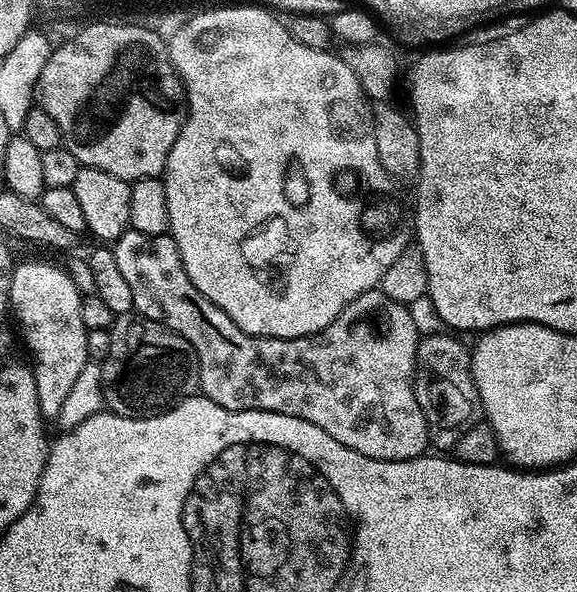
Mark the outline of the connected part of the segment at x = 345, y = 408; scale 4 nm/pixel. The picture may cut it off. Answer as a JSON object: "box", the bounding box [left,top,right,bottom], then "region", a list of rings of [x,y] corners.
{"box":[112,228,430,461],"region":[[[128,228],[125,234],[120,237],[112,246],[115,255],[115,263],[119,263],[119,272],[123,279],[127,279],[127,284],[131,286],[131,299],[133,308],[140,316],[157,321],[161,325],[166,325],[171,331],[175,331],[187,343],[191,343],[197,352],[199,367],[201,368],[201,387],[200,392],[204,396],[210,397],[219,407],[230,409],[231,411],[247,411],[248,409],[258,409],[268,413],[282,413],[303,419],[307,423],[315,423],[315,427],[323,427],[331,439],[339,439],[343,447],[351,447],[351,451],[359,451],[359,455],[367,455],[371,459],[380,461],[410,461],[422,456],[430,448],[429,428],[425,422],[423,411],[417,402],[417,390],[415,388],[415,374],[419,368],[417,351],[419,348],[419,336],[417,337],[417,325],[413,322],[413,317],[406,306],[398,301],[393,301],[386,293],[381,292],[380,288],[368,289],[365,293],[360,293],[350,305],[340,313],[337,318],[323,331],[312,333],[306,337],[296,337],[295,339],[283,339],[282,337],[252,337],[247,331],[240,327],[229,318],[219,307],[215,307],[206,299],[203,294],[191,283],[187,271],[183,267],[183,259],[179,255],[179,247],[174,243],[169,233],[163,235],[143,235],[139,231]]]}

